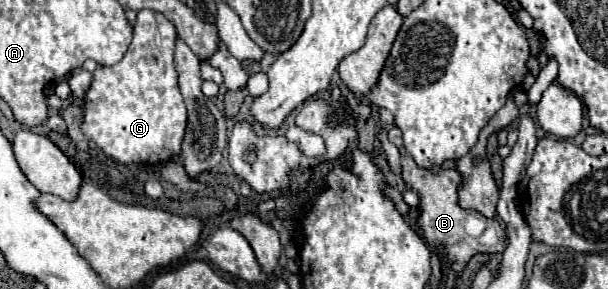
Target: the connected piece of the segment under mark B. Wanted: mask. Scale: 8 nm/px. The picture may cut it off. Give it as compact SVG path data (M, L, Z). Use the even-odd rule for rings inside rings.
M393 127L389 131L389 141L393 145L397 145L397 149L401 151L401 165L403 165L403 181L407 183L409 189L413 189L415 193L419 193L421 197L421 217L419 217L419 225L423 229L423 235L427 239L427 243L431 247L437 247L437 245L443 245L445 251L447 251L447 257L451 261L451 269L455 273L461 273L463 267L467 265L467 261L475 255L475 253L501 253L505 249L505 231L501 229L501 225L493 219L491 227L495 227L497 231L497 245L483 245L479 237L473 237L467 233L465 229L465 223L467 223L467 217L469 217L469 211L463 211L457 203L457 187L461 183L461 175L455 171L455 169L445 169L441 173L433 173L433 171L427 171L427 169L421 169L417 167L417 163L413 161L413 157L405 151L403 147L403 141L401 141L401 131L397 127Z

